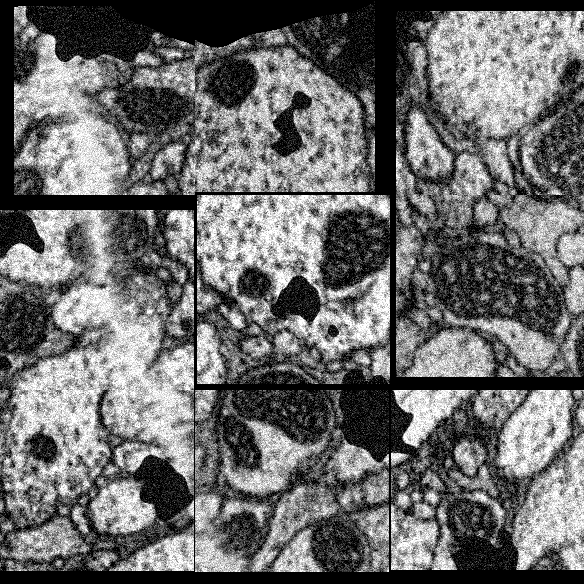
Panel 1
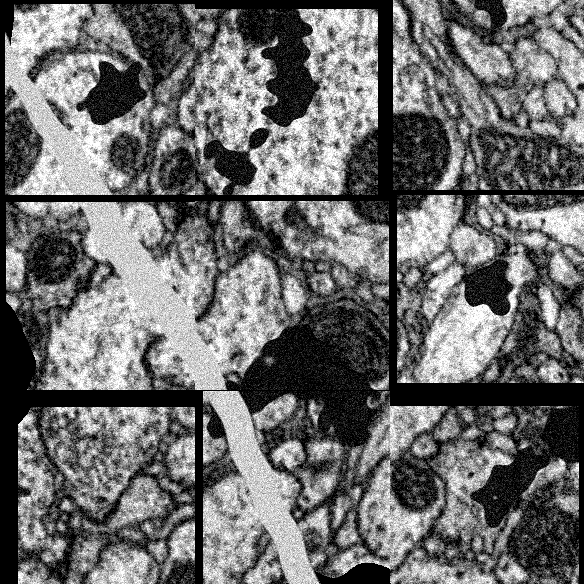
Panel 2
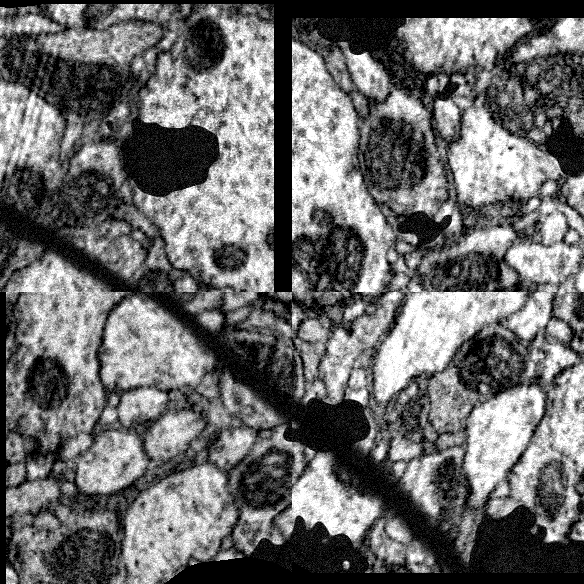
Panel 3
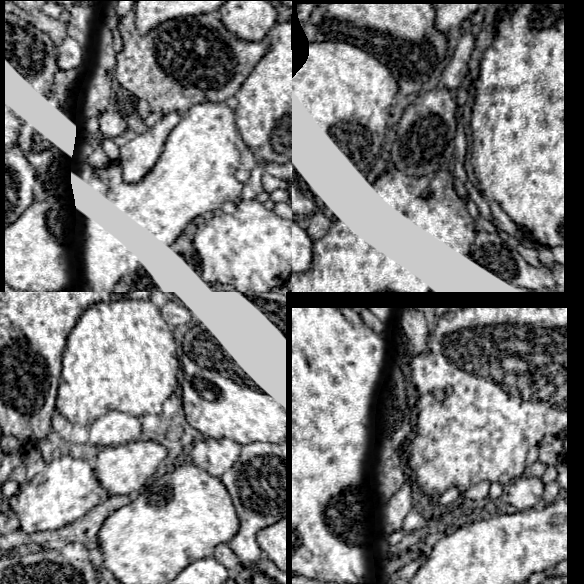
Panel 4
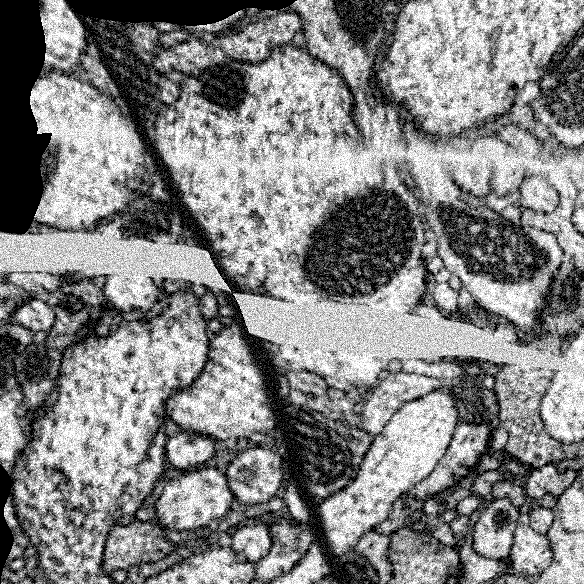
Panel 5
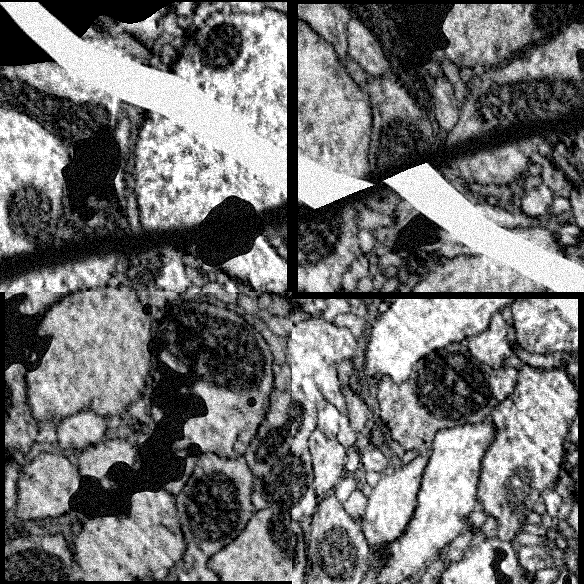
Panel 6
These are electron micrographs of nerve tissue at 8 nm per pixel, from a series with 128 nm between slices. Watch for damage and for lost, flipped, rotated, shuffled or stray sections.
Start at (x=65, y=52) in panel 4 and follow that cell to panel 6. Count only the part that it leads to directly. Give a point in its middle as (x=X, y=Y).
(x=285, y=381)

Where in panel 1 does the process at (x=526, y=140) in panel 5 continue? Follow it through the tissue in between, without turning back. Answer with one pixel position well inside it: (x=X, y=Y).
(x=540, y=218)

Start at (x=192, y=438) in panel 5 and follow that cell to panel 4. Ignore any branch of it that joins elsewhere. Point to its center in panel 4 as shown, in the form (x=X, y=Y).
(x=114, y=428)

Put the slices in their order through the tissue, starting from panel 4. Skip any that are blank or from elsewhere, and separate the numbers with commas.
4, 6, 3, 1, 2, 5

